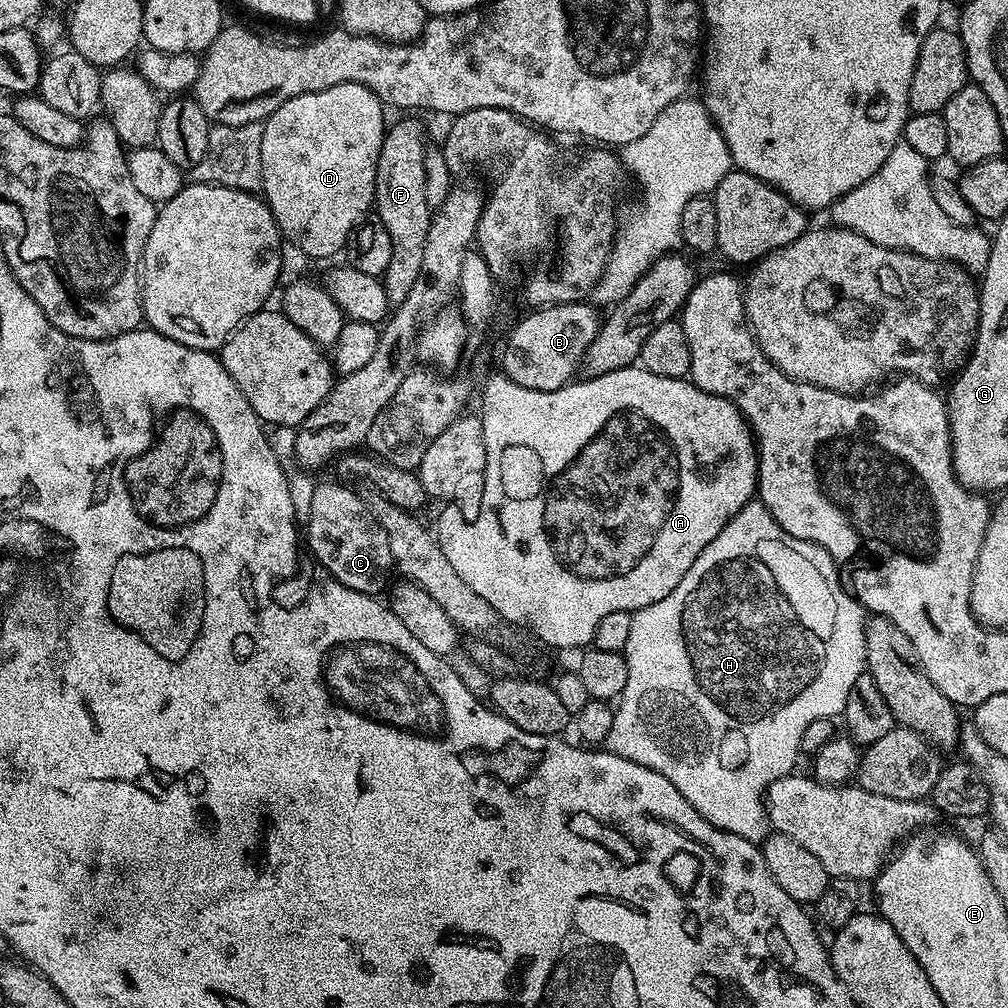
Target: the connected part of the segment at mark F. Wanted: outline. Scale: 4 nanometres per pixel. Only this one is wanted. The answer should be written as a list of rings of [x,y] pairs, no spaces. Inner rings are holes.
[[[408,114],[405,120],[389,127],[384,133],[382,150],[376,167],[376,199],[374,212],[390,233],[390,266],[383,274],[389,305],[398,306],[410,294],[410,286],[422,275],[422,253],[432,225],[433,210],[426,204],[426,169],[424,159],[429,149],[424,146],[424,124]]]

